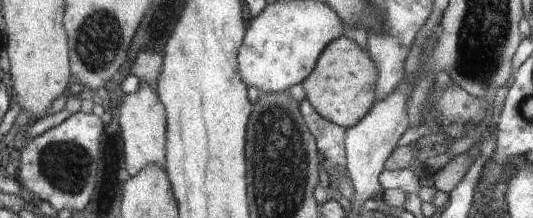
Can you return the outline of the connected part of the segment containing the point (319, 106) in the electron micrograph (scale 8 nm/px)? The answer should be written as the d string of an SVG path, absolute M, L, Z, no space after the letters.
M343 36L328 45L316 69L302 85L305 99L320 116L348 130L356 127L375 106L378 79L379 70L368 52L360 49L355 41Z

